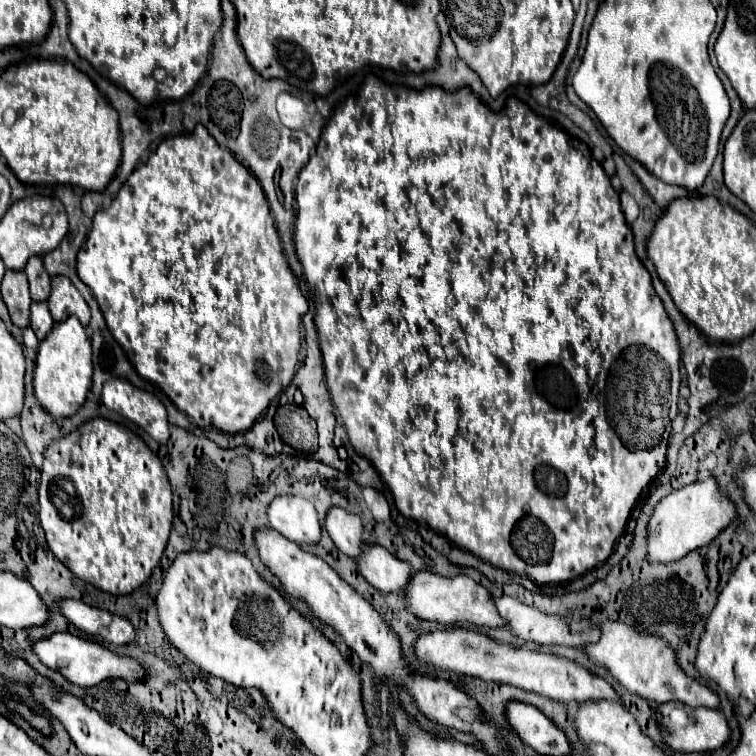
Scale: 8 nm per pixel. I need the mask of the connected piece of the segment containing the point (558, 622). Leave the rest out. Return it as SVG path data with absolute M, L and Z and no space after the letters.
M501 596L499 600L493 598L493 604L497 608L497 612L501 614L501 618L505 618L505 624L509 626L509 630L519 638L519 640L531 640L537 646L545 646L545 644L563 644L563 646L583 646L589 642L597 640L597 630L587 632L587 634L571 634L569 630L569 622L561 620L559 616L549 616L543 614L531 606L521 604L517 598L511 596Z

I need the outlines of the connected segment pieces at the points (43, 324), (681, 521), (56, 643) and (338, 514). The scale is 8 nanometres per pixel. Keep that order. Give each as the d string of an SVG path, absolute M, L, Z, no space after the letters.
M33 302L31 304L31 328L37 334L37 338L45 338L47 332L53 326L53 318L49 314L49 308L45 302Z
M713 478L693 482L673 494L665 496L649 516L647 524L647 562L669 564L687 556L691 550L709 544L735 516L733 504L723 498Z
M55 632L49 638L33 640L31 648L33 648L33 652L39 656L39 660L47 668L53 668L53 670L61 672L69 682L73 682L77 686L85 686L85 688L87 686L95 686L95 684L103 682L105 678L121 678L121 680L129 680L131 682L131 680L137 680L137 678L145 676L143 668L135 660L115 656L113 652L103 648L101 644L83 640L83 638L73 636L69 632Z
M333 506L329 508L327 516L325 516L325 528L331 536L331 540L335 542L335 546L347 554L349 558L355 558L359 554L359 546L365 542L363 538L363 524L359 520L359 516Z

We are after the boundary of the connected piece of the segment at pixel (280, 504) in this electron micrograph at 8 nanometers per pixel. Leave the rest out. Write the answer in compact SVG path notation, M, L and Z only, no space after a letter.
M277 496L267 508L269 524L295 544L317 544L321 522L313 504L301 496Z

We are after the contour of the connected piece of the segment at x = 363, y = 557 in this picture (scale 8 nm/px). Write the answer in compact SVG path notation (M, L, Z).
M363 544L361 554L355 558L359 574L377 590L385 594L399 594L405 582L413 576L409 562L395 558L379 544Z

